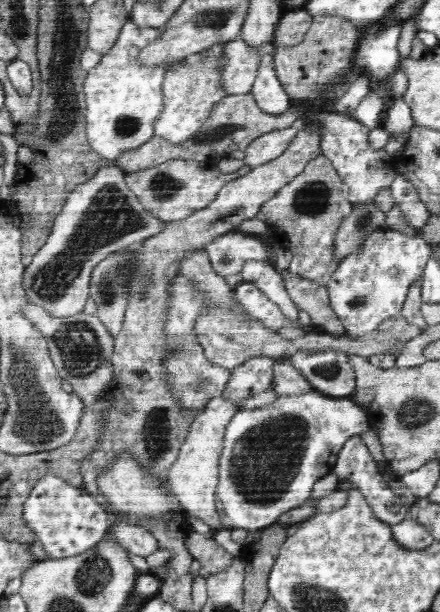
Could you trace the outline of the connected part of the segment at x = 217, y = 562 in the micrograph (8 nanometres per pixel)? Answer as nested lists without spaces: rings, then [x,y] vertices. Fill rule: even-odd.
[[[198,532],[187,534],[184,537],[186,548],[201,565],[199,574],[205,578],[220,573],[232,561],[232,554],[224,550],[212,536],[204,537]]]

